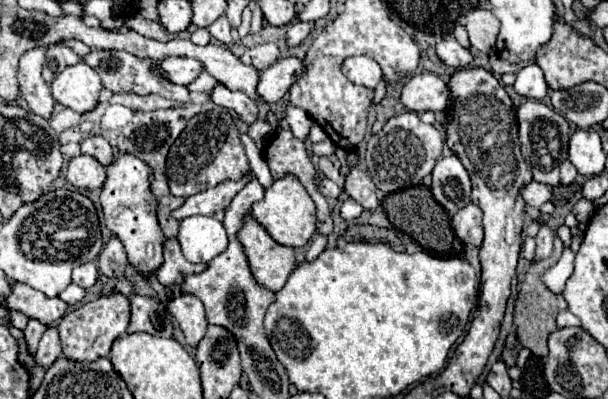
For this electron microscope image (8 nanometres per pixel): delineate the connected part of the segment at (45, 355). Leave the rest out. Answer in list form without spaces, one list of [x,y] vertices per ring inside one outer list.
[[[48,326],[46,332],[44,332],[44,336],[40,338],[40,344],[38,344],[38,350],[36,350],[34,358],[36,358],[36,362],[46,370],[46,368],[50,368],[50,366],[54,364],[54,360],[60,358],[60,356],[62,356],[60,336],[58,336],[56,328]]]

